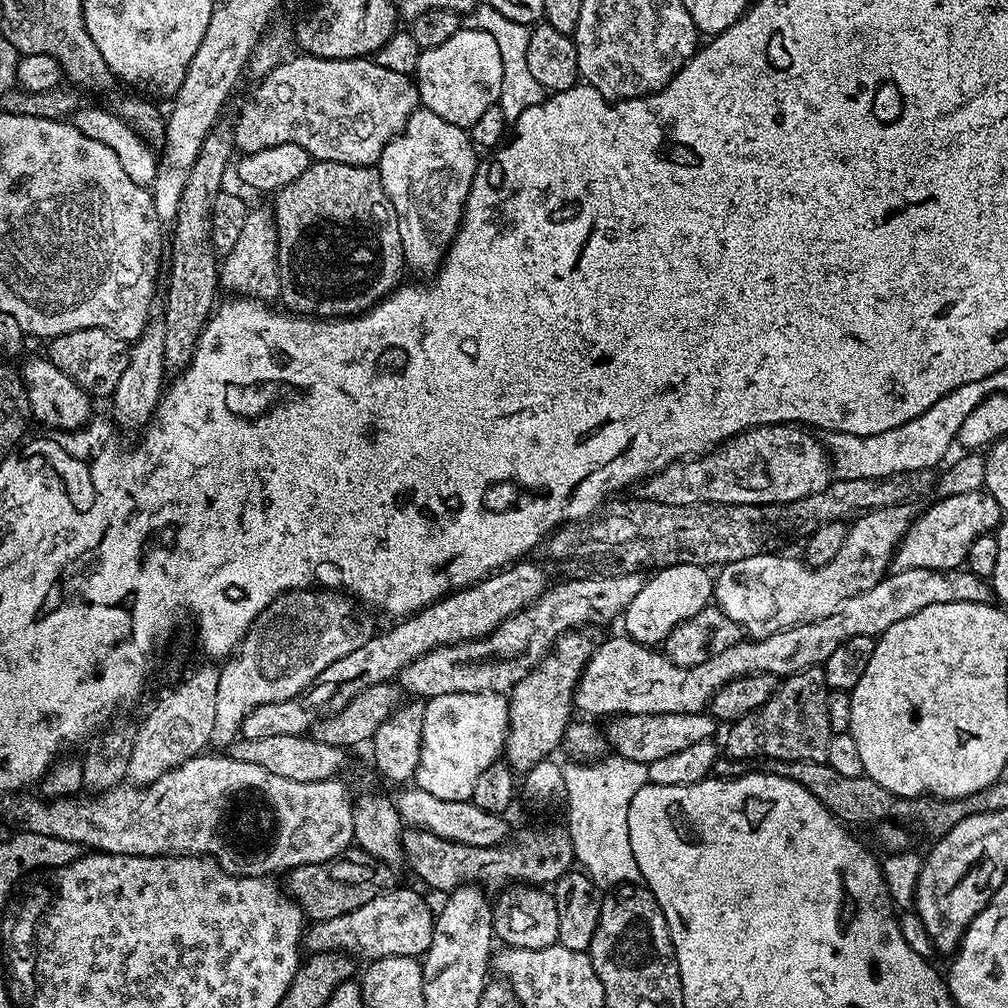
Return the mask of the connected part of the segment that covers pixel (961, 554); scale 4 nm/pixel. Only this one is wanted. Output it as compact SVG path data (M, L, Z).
M981 490L970 494L954 494L935 501L928 512L921 511L908 527L908 533L900 540L894 564L897 569L921 568L946 571L959 569L968 559L970 546L979 536L987 536L1002 519L998 502Z

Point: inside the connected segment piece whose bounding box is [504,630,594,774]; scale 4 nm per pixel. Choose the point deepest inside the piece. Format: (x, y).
(540, 705)

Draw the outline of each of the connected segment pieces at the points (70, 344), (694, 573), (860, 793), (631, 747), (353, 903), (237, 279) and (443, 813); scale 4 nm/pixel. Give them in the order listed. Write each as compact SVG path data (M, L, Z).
M101 328L67 332L51 337L47 344L46 358L49 362L93 397L111 397L112 391L118 386L118 378L122 378L122 370L126 370L128 365L129 345Z
M674 564L661 567L657 572L660 573L653 580L652 577L645 579L644 588L638 590L638 594L622 613L623 631L631 639L649 646L659 645L670 634L670 630L674 630L674 626L698 614L698 610L709 607L714 596L714 580L707 567Z
M767 760L763 763L763 771L776 776L788 777L809 790L827 809L844 824L877 824L889 820L900 820L909 816L913 804L907 797L892 795L884 786L879 786L869 776L858 778L843 777L826 762L788 762L782 760Z
M707 711L687 712L686 714L617 714L607 721L607 747L622 758L630 758L630 762L659 762L669 754L678 754L678 750L686 750L698 742L706 742L715 737L718 721Z
M349 846L329 860L291 869L287 873L286 892L309 921L329 920L350 914L350 910L358 910L358 906L366 906L370 898L385 891L393 883L392 872L389 865L375 860L369 852L362 851L359 846Z
M253 207L248 213L242 231L238 233L238 242L229 252L223 253L219 261L219 287L240 298L274 302L280 300L280 267L276 255L276 217L271 211Z
M408 787L394 800L396 813L405 825L421 828L430 834L438 834L438 838L455 844L465 844L471 848L495 848L509 839L510 831L508 832L508 824L503 815L482 810L474 806L471 800L443 800L434 798L434 794L421 788Z

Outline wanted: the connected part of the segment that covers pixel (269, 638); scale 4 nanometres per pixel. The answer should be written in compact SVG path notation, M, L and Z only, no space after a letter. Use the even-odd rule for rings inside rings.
M285 594L270 602L254 618L248 632L228 665L220 668L218 698L215 699L215 721L211 743L227 749L240 736L240 723L249 712L270 702L294 700L316 683L318 674L350 650L366 643L370 629L356 624L346 605L338 600L315 600L308 594Z

